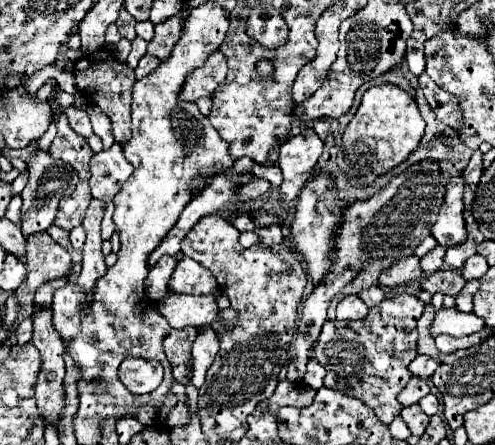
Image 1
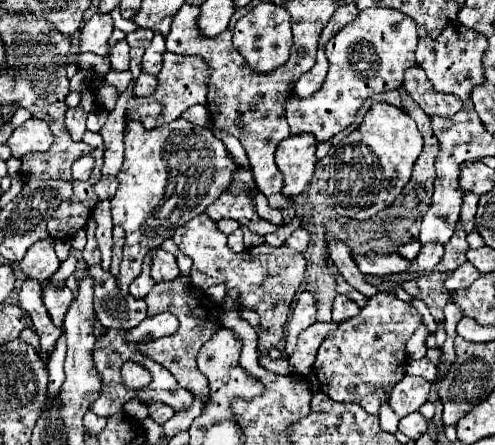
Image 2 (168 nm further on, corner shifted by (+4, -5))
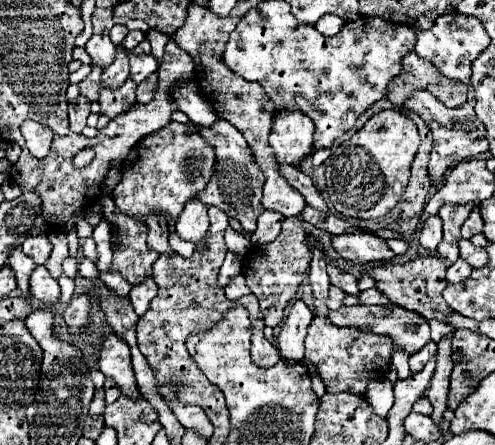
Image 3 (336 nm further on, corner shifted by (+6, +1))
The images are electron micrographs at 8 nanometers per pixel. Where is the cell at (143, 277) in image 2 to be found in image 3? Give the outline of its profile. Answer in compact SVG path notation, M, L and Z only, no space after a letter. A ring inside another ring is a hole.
M147 276L141 284L131 286L129 298L139 316L149 308L149 302L155 298L155 294L157 294L157 284L153 282L153 276Z

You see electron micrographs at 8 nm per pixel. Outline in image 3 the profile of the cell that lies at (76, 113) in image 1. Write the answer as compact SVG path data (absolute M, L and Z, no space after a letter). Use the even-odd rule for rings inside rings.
M79 96L73 102L69 102L69 128L73 132L81 134L81 130L87 126L85 120L87 120L89 112L91 112L91 106L85 96Z

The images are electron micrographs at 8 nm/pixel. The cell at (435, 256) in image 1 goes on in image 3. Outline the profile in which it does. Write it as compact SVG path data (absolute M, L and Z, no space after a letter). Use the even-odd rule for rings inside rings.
M431 216L431 218L425 222L423 230L421 230L419 244L421 244L425 250L435 252L435 248L437 248L439 242L441 242L441 234L443 234L443 230L441 230L441 218L439 218L439 216Z

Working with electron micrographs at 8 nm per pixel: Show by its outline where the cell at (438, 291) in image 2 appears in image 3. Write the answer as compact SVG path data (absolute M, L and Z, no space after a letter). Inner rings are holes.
M425 256L425 258L417 258L403 266L387 264L387 266L377 266L373 270L369 268L369 274L377 280L377 288L383 294L387 294L391 298L391 302L399 304L401 308L421 314L423 318L435 318L435 320L445 322L445 318L451 314L451 308L445 304L445 300L441 296L443 288L447 286L445 270L447 270L447 264L441 258Z

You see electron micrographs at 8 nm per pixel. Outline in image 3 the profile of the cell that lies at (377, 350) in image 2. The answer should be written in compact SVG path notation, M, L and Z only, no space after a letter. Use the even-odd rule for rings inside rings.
M311 248L311 252L313 252L313 260L309 270L309 280L315 294L317 310L305 338L305 360L309 360L317 368L319 376L325 382L327 392L333 392L333 394L353 392L357 396L365 396L369 382L375 378L381 378L383 372L389 372L393 342L389 336L377 336L373 332L363 332L359 328L339 328L329 322L327 308L323 304L327 302L327 292L331 288L329 276L325 270L325 256L321 256L317 248Z

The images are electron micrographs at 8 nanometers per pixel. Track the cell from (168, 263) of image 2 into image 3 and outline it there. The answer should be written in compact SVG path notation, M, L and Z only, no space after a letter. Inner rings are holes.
M149 216L149 220L145 220L147 228L149 228L149 236L147 236L147 244L151 250L155 250L157 254L173 254L167 236L169 230L165 228L165 220L157 220L155 216Z

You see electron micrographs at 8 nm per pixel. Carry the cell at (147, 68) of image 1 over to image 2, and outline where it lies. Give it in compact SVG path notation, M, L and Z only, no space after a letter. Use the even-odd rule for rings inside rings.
M141 72L141 76L139 76L139 78L135 80L135 84L133 84L133 94L135 94L135 96L151 94L151 92L155 90L155 84L157 84L157 78L155 78L155 76Z

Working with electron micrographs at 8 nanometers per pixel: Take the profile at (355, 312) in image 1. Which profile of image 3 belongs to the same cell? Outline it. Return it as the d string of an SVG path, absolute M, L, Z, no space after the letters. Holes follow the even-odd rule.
M331 286L331 290L329 290L329 298L327 298L327 308L329 310L339 310L339 308L343 308L343 300L345 300L345 292L341 290L341 288L335 288L335 286Z

